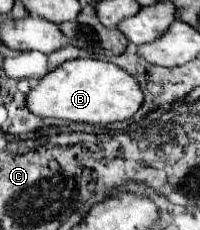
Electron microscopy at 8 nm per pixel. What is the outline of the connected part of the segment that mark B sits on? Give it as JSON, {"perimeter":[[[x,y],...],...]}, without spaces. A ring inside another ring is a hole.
{"perimeter":[[[68,60],[56,66],[52,72],[42,76],[38,84],[26,94],[26,106],[36,116],[50,116],[70,122],[86,122],[86,124],[110,124],[130,118],[142,104],[142,90],[138,90],[138,82],[134,82],[134,76],[126,74],[112,62],[104,60]]]}

